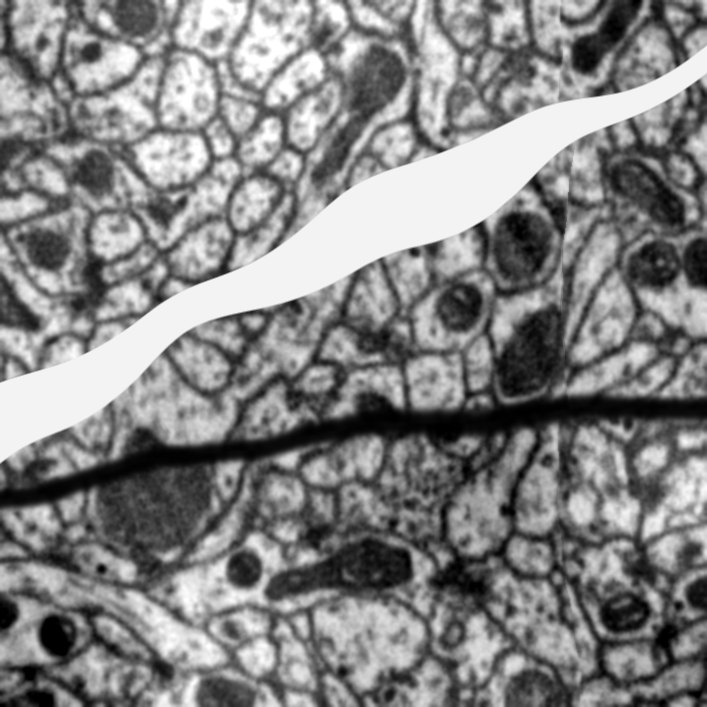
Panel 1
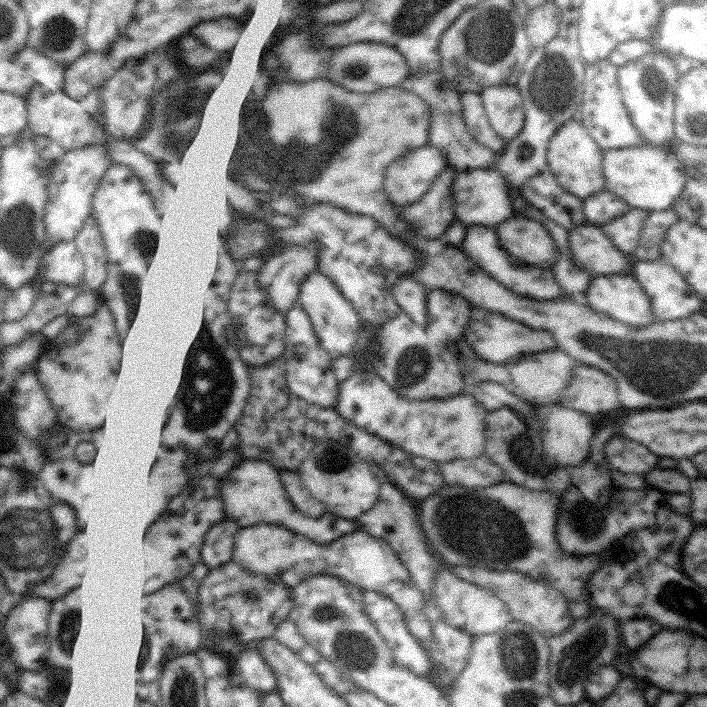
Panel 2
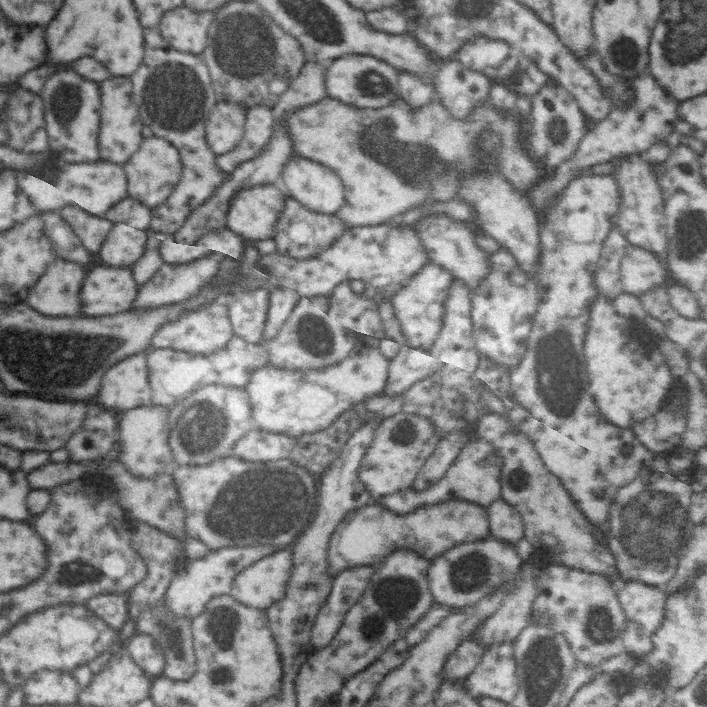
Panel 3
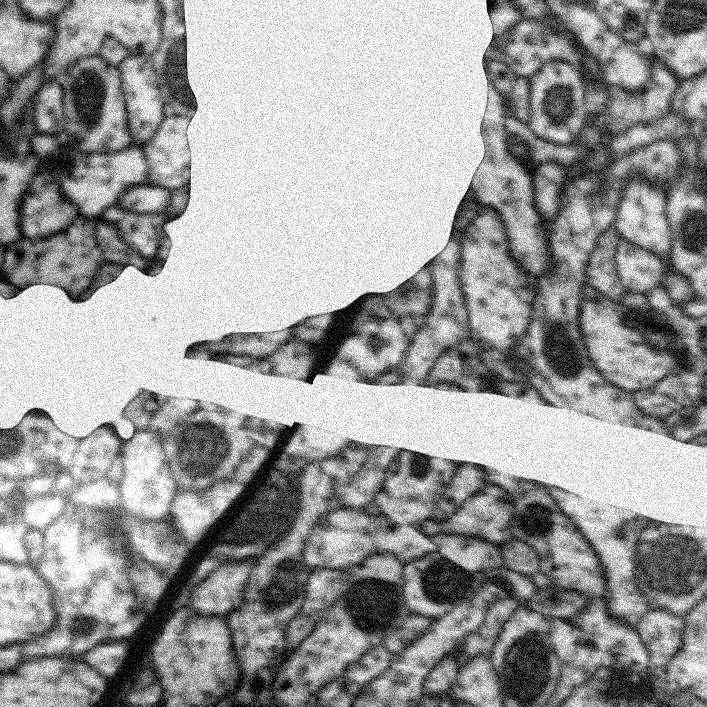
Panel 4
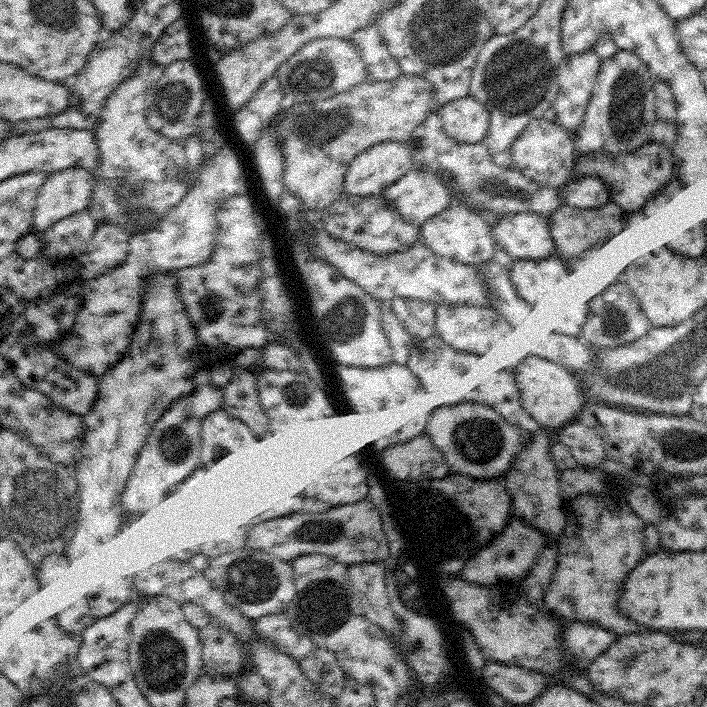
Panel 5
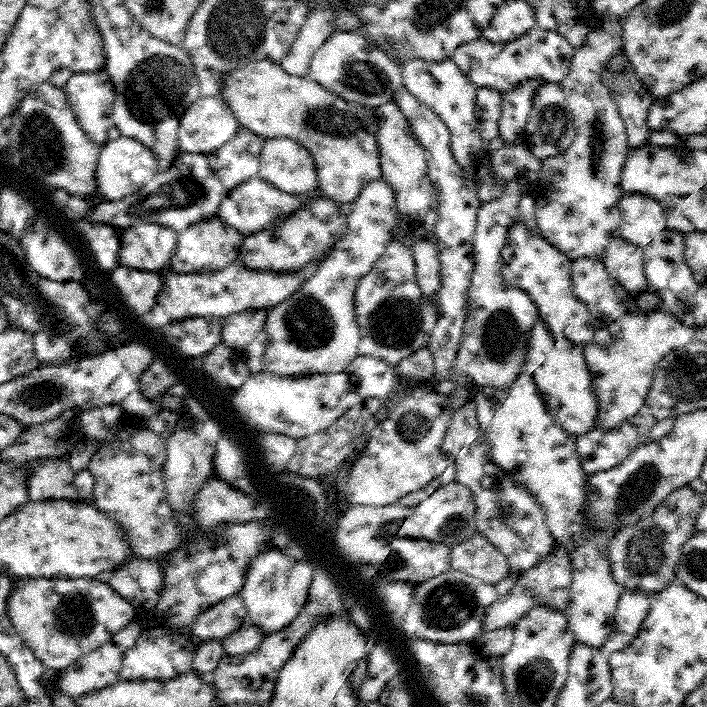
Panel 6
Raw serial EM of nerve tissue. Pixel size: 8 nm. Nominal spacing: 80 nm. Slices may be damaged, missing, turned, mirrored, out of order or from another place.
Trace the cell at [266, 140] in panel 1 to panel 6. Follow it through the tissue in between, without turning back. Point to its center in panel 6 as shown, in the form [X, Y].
[149, 248]

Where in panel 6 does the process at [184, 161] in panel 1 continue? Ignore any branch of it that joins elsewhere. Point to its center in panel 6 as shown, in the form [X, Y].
[123, 168]

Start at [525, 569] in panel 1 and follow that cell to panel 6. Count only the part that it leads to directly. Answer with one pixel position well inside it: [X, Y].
[473, 556]

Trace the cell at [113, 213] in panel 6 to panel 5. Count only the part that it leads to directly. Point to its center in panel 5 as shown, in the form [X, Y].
[500, 191]

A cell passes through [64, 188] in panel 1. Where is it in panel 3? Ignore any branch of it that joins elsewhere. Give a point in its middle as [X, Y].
[183, 30]

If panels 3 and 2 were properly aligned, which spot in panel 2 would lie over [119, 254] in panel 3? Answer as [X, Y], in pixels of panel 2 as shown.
[594, 256]

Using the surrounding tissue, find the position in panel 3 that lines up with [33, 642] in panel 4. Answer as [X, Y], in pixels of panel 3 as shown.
[38, 589]

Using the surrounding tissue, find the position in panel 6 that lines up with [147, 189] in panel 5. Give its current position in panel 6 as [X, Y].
[562, 209]

